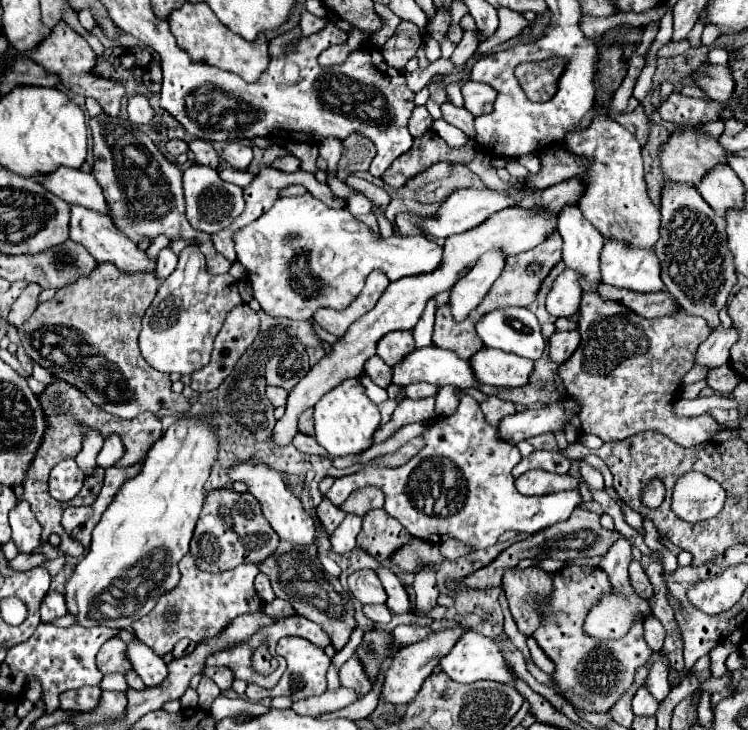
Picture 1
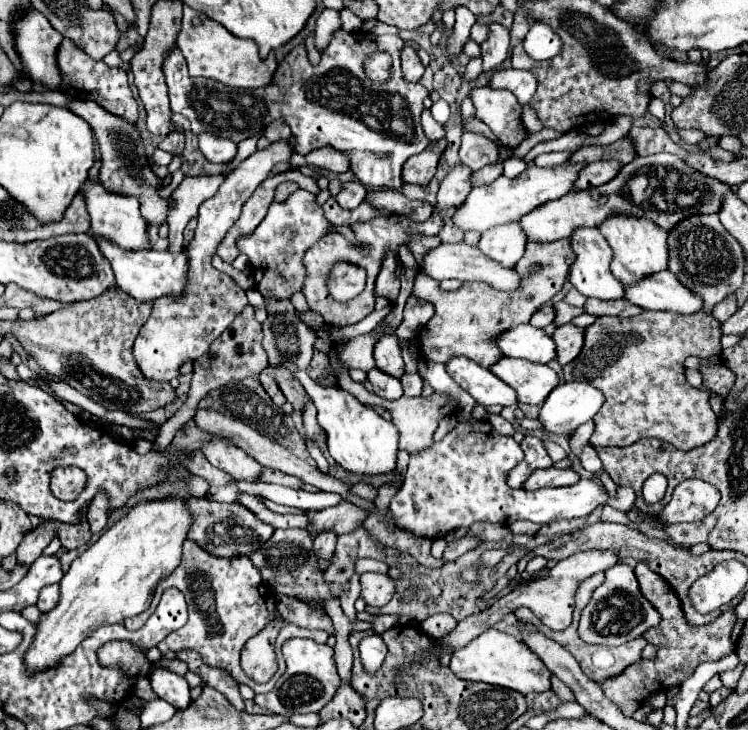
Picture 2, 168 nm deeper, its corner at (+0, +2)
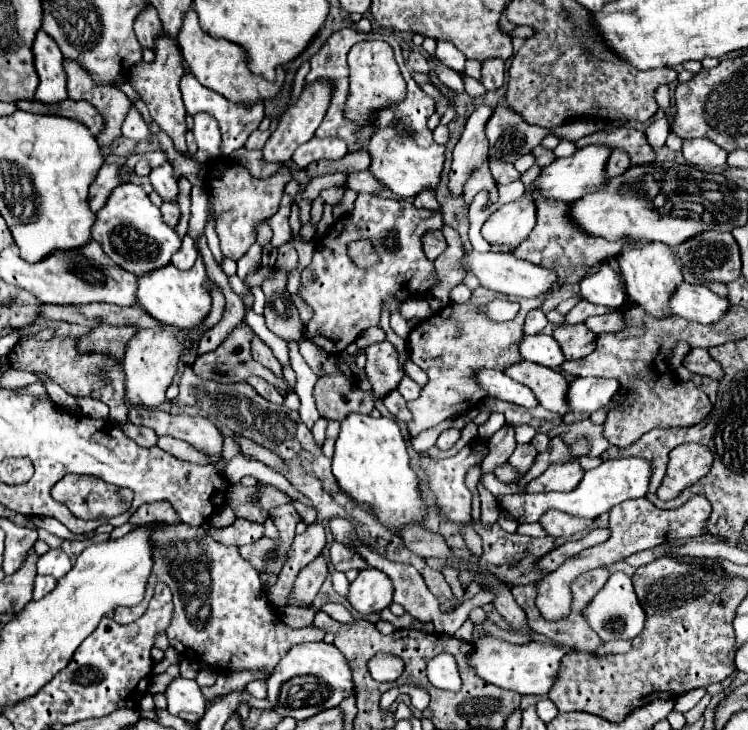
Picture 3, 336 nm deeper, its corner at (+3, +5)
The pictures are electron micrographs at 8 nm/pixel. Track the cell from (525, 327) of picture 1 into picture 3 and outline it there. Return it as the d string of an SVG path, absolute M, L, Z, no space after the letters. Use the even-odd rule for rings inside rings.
M546 334L524 336L522 342L518 344L518 352L520 352L522 360L536 362L536 364L548 366L548 368L558 368L564 362L564 354L562 354L558 342Z

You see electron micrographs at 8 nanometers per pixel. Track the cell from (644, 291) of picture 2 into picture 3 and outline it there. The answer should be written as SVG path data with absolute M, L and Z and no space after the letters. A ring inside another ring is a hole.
M682 282L670 294L670 310L680 318L694 320L700 324L712 324L720 320L728 308L728 298L720 298L700 284Z

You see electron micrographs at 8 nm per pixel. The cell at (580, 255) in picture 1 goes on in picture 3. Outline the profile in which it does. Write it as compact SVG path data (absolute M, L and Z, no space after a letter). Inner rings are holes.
M598 262L596 272L580 280L580 294L592 304L602 304L610 308L620 308L626 302L620 276L608 262Z

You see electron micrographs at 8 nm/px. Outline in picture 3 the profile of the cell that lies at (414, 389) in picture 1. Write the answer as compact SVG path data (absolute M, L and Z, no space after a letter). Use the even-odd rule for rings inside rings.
M404 376L402 380L400 380L400 384L398 384L398 392L406 398L406 400L412 400L412 398L418 398L418 394L420 394L420 386L410 378L410 376Z

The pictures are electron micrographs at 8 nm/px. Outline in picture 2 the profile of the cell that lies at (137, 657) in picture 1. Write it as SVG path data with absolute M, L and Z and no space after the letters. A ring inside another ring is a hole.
M155 669L149 677L153 691L167 703L171 703L175 709L187 709L191 705L189 685L185 677L175 675L165 669Z

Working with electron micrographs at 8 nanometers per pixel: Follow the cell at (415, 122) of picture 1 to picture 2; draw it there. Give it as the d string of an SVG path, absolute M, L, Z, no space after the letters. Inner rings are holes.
M425 109L423 115L421 115L421 123L423 123L423 127L425 127L425 135L429 137L429 141L437 141L437 139L443 139L443 137L445 137L445 127L439 125L439 123L431 117L431 113L429 113L427 109Z

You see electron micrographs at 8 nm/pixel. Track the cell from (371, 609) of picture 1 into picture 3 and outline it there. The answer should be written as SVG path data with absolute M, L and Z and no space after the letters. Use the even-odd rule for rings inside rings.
M335 571L332 575L332 584L334 590L341 596L346 597L349 591L350 583L348 582L345 573Z

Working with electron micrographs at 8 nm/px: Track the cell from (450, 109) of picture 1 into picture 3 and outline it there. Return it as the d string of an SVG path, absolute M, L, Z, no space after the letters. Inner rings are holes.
M488 158L488 164L490 164L490 172L498 184L510 184L520 176L520 172L504 160L490 160Z

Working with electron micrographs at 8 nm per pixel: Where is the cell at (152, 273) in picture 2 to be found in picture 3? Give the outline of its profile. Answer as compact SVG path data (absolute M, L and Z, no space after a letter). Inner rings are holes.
M198 256L196 264L186 272L178 270L170 262L166 264L166 268L156 268L154 272L148 272L146 276L136 276L136 280L138 280L138 292L136 292L138 306L144 308L158 322L174 324L178 328L190 328L200 324L210 312L210 294L204 288L206 268L202 262L202 256Z

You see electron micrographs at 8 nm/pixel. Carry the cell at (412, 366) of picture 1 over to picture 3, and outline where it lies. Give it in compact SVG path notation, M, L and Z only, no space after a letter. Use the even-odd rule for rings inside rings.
M486 368L484 370L478 370L474 374L474 380L492 398L514 402L514 404L524 406L524 408L538 406L538 400L534 398L534 394L532 394L530 388L526 388L524 384L508 378L500 370L486 370Z

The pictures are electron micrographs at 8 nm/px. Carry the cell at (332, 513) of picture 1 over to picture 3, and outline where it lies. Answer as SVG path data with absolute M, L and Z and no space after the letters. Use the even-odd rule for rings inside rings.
M322 552L318 554L318 560L312 560L312 564L308 564L308 568L302 568L302 572L298 574L294 582L294 590L290 594L292 604L302 606L312 602L326 576L328 576L328 558Z

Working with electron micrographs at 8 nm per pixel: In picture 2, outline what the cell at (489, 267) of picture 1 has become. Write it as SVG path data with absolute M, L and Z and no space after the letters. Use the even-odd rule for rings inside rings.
M505 223L499 227L493 227L481 235L481 241L477 245L487 257L501 263L503 267L515 267L515 263L523 257L527 247L527 237L521 225Z

